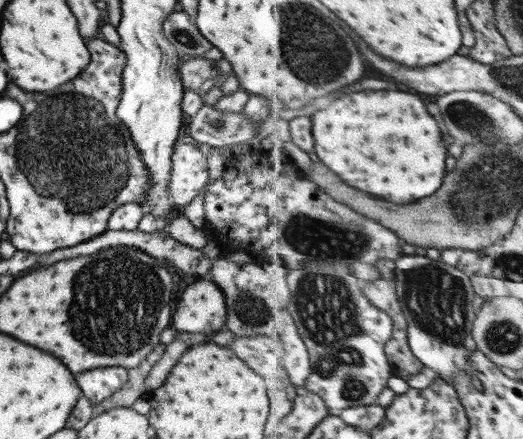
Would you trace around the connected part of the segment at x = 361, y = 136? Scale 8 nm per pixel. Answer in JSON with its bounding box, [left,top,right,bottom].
[313,91,447,203]

